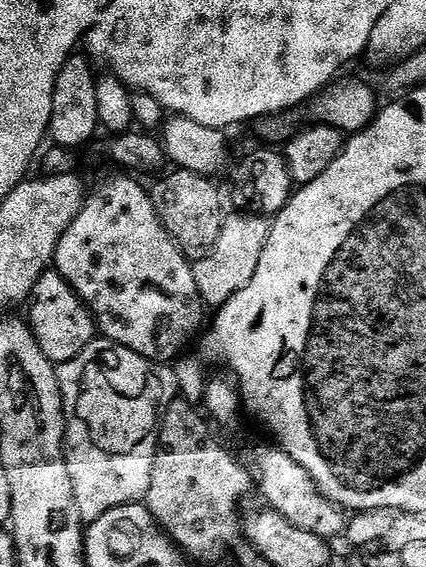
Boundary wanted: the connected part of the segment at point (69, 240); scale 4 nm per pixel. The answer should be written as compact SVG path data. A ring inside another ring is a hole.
M116 175L120 177L112 177L109 181L104 181L96 190L89 192L84 199L84 206L78 211L78 215L67 231L62 235L62 239L56 248L56 260L54 262L55 272L62 275L62 279L66 279L66 283L83 299L88 310L92 312L96 319L96 328L107 340L118 343L122 347L126 347L130 351L134 351L138 355L145 357L147 361L157 363L175 362L177 358L185 352L184 349L188 345L188 340L195 335L200 329L200 324L204 321L204 312L206 306L200 300L197 284L194 283L194 275L192 274L193 262L189 261L180 248L172 242L172 236L164 230L164 224L160 222L160 216L156 213L156 208L152 202L152 194L147 188L143 189L139 185L137 178L132 175Z

